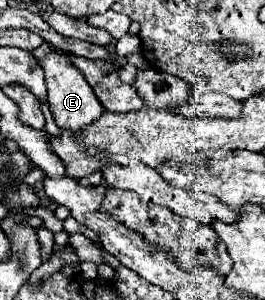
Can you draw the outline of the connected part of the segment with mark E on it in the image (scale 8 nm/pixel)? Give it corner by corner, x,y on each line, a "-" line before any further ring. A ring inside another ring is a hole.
50,44
50,52
38,60
40,62
40,68
44,70
44,76
46,76
46,88
48,88
48,102
50,102
50,110
54,114
54,120
56,124
62,128
62,130
68,130
68,132
74,132
74,134
80,134
82,126
88,126
90,122
98,120
100,114
104,112
102,104
98,102
98,98
94,96
94,90
90,90
90,84
86,84
82,72
78,72
78,68
70,62
68,54
58,50
56,46

